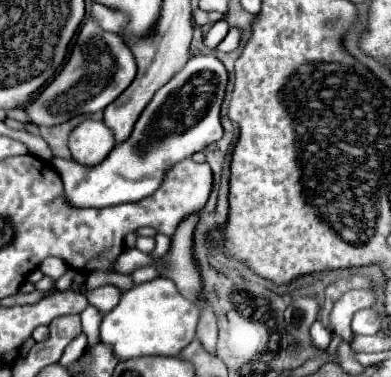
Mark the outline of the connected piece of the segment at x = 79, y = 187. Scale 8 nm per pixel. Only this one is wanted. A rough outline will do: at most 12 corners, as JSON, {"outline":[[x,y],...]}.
{"outline":[[198,54],[96,166],[52,158],[72,208],[154,194],[222,138],[228,74]]}

